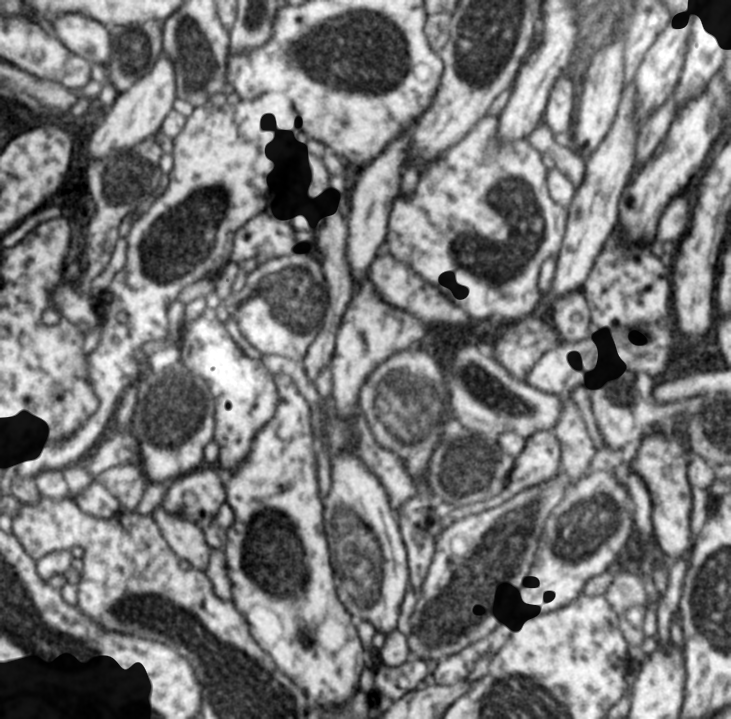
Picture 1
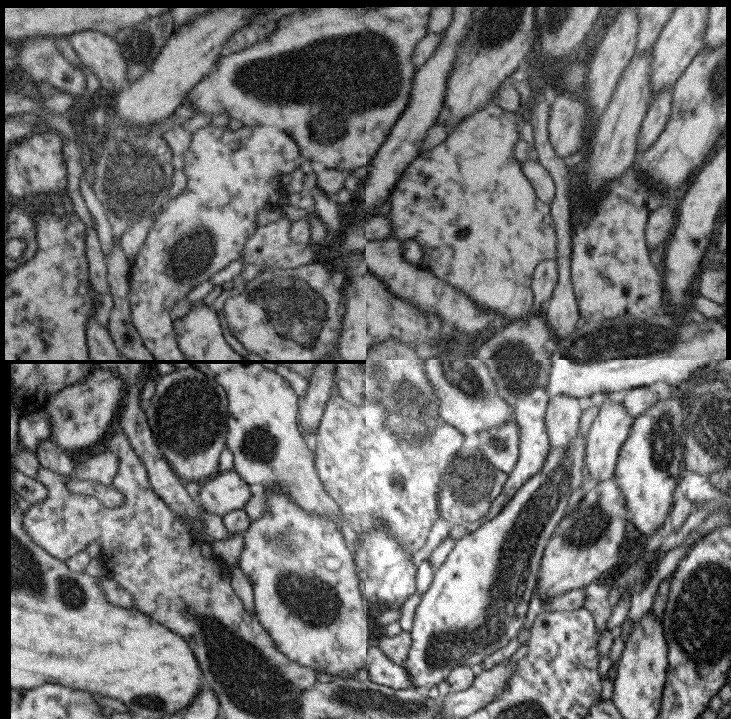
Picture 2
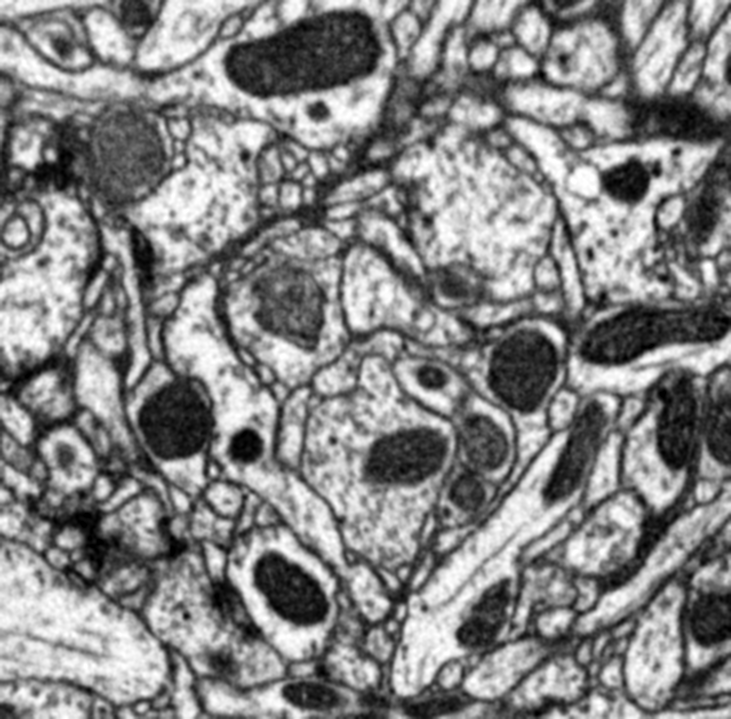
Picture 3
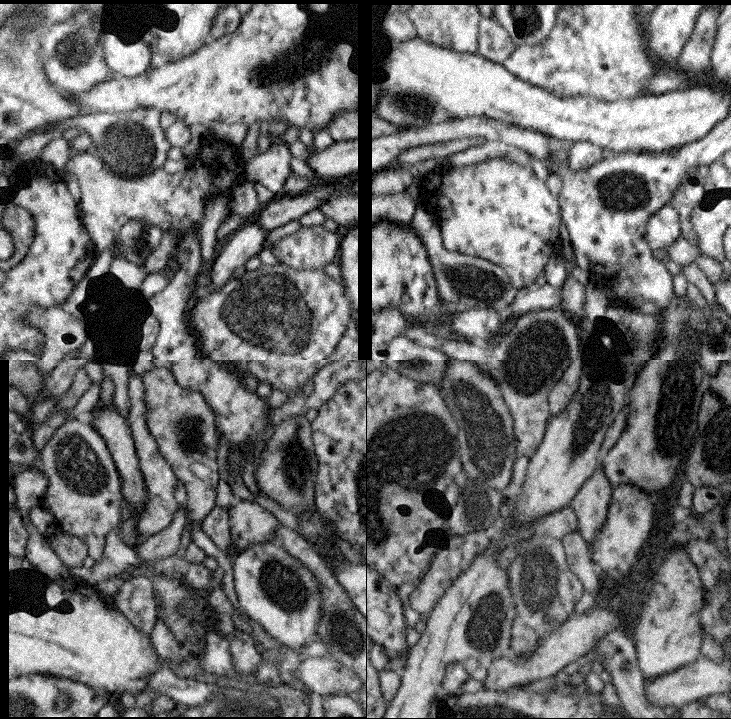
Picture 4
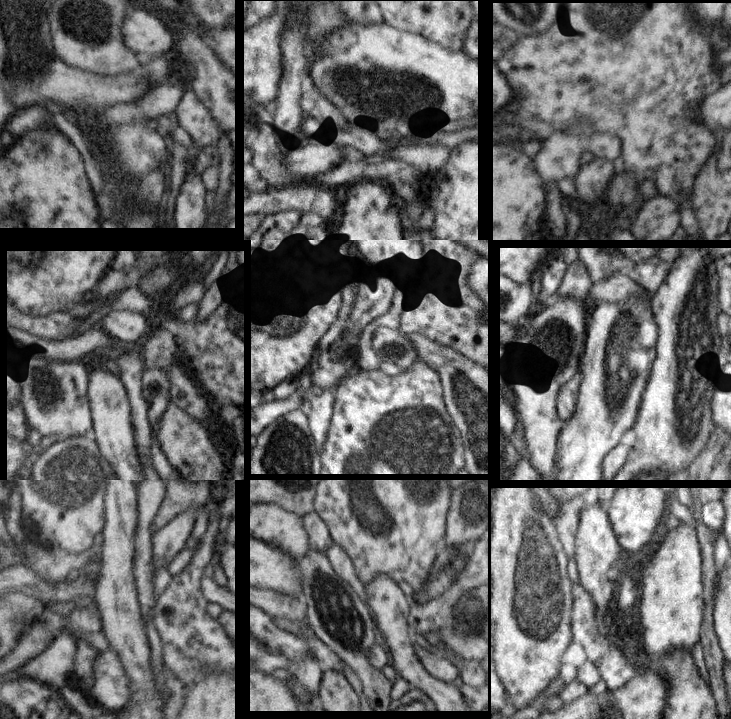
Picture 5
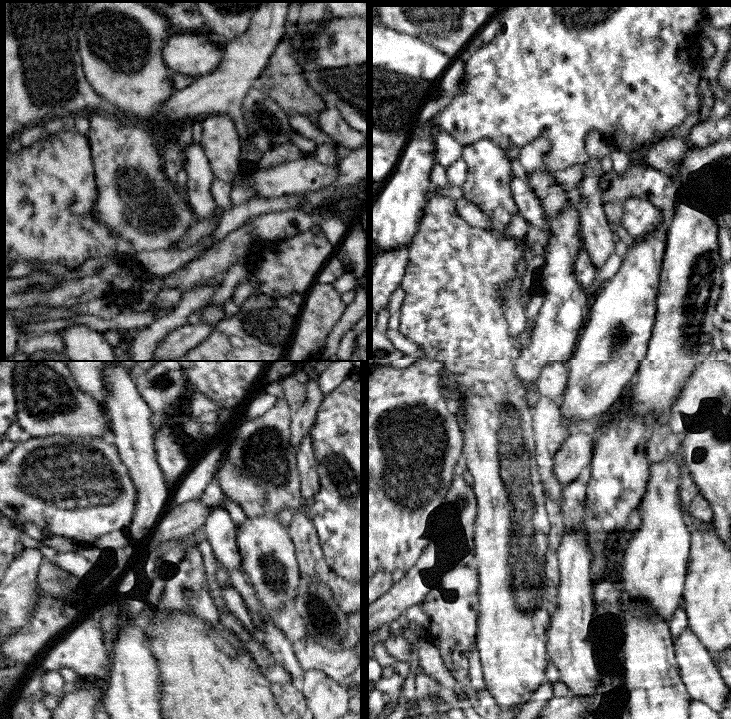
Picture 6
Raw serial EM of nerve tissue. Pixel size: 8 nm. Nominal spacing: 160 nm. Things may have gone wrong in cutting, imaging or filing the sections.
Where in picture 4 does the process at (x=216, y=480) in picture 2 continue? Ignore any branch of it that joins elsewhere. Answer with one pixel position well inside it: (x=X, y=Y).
(x=252, y=524)

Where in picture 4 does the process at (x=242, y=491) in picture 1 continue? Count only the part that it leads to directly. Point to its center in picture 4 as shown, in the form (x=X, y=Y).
(x=275, y=589)

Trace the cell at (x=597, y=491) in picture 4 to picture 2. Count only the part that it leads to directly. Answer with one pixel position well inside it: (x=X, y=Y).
(x=609, y=430)

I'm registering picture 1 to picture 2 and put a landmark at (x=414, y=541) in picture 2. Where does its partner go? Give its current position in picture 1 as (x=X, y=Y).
(x=405, y=535)

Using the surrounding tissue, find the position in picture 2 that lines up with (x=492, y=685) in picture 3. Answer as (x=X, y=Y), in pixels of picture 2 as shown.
(x=502, y=690)

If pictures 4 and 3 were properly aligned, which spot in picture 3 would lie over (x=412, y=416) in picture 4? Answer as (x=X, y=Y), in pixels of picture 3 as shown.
(x=407, y=426)

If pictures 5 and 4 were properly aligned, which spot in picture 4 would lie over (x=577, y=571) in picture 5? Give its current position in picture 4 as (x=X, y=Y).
(x=576, y=562)

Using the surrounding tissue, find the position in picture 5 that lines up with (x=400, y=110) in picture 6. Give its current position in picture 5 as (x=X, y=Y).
(x=374, y=97)

